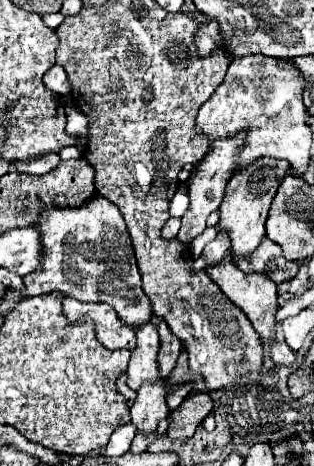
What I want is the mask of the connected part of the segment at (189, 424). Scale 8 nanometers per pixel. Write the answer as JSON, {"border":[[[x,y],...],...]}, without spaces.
{"border":[[[195,393],[183,399],[183,403],[171,413],[167,435],[171,439],[193,437],[195,429],[213,411],[213,399],[207,393]]]}

